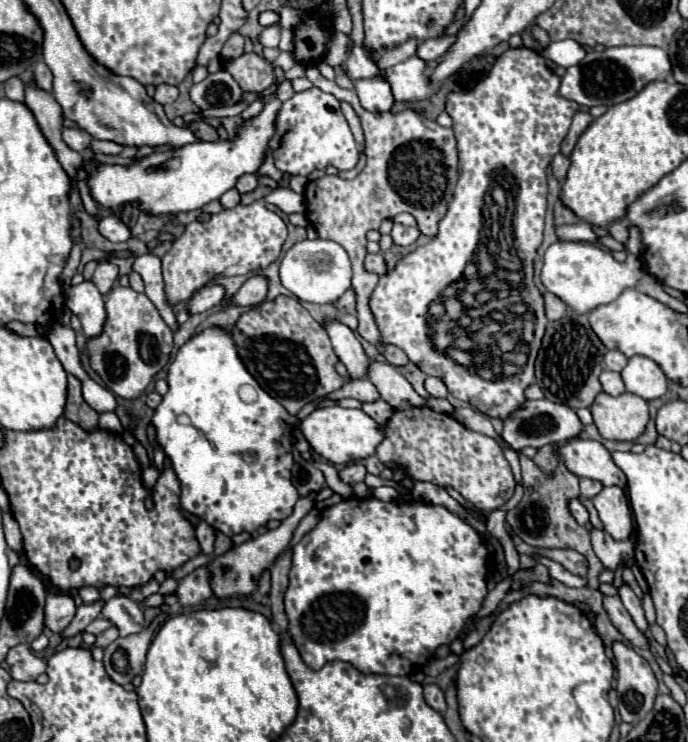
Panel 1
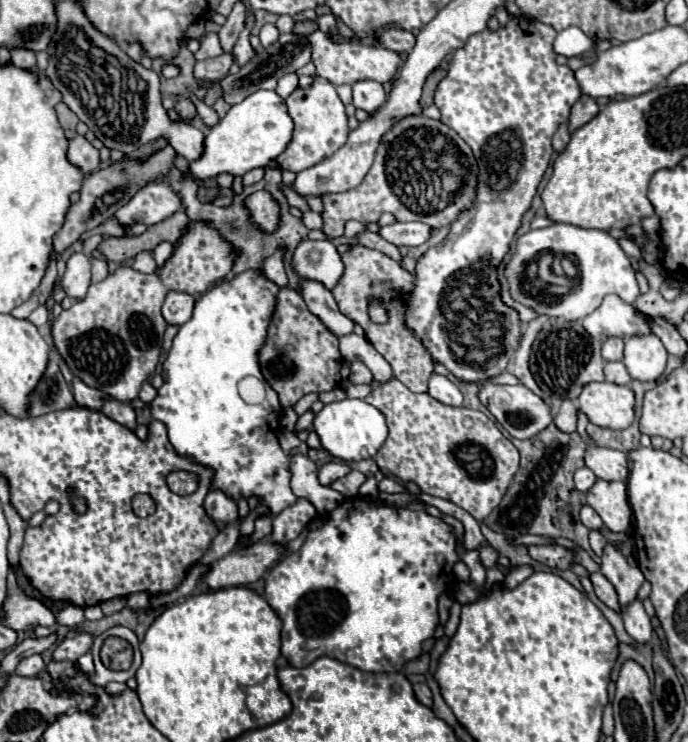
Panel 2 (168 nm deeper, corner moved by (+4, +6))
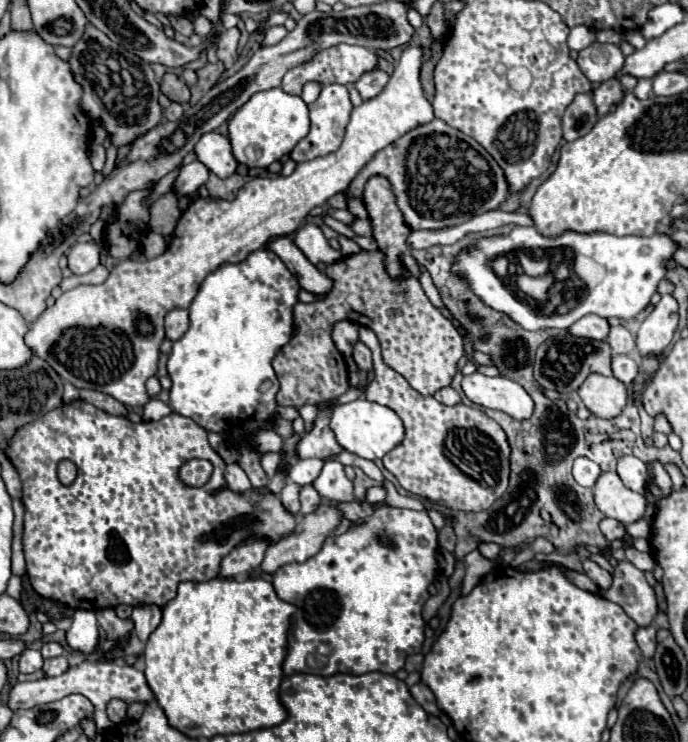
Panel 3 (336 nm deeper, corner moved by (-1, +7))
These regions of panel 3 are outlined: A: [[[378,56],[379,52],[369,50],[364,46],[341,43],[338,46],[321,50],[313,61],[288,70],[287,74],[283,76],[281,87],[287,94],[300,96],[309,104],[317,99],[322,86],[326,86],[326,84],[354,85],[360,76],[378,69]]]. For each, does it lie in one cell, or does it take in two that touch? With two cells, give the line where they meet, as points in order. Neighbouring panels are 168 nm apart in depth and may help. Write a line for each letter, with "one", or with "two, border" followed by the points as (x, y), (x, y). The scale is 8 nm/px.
A: two, border (322, 85), (315, 80), (310, 80), (301, 88), (300, 95)

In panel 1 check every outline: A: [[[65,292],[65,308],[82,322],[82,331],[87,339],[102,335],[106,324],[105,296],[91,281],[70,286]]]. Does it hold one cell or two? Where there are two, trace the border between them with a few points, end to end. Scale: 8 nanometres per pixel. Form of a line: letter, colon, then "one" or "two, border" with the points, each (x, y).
A: one

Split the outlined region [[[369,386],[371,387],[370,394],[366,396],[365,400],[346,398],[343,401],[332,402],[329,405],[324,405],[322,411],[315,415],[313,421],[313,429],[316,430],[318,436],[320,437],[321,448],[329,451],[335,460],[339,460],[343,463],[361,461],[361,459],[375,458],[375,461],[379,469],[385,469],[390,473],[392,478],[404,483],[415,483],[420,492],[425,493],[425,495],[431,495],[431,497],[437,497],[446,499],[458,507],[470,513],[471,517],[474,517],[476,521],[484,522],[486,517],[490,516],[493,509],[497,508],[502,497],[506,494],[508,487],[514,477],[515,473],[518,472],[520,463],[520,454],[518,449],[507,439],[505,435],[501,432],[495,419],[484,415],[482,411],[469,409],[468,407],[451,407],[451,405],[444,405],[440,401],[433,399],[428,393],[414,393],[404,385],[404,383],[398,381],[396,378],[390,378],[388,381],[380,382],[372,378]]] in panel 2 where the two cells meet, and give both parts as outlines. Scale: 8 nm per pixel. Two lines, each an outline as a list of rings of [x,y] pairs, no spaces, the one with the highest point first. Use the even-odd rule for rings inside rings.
[[[372,378],[369,386],[371,391],[365,400],[382,411],[389,429],[386,442],[375,457],[378,468],[385,469],[402,484],[415,483],[425,495],[455,503],[476,521],[484,522],[502,501],[520,463],[518,449],[503,435],[496,420],[479,410],[444,405],[428,393],[414,393],[396,378],[383,382]]]
[[[346,398],[324,405],[313,421],[313,429],[320,437],[321,448],[343,463],[375,458],[389,435],[382,411],[363,399]]]

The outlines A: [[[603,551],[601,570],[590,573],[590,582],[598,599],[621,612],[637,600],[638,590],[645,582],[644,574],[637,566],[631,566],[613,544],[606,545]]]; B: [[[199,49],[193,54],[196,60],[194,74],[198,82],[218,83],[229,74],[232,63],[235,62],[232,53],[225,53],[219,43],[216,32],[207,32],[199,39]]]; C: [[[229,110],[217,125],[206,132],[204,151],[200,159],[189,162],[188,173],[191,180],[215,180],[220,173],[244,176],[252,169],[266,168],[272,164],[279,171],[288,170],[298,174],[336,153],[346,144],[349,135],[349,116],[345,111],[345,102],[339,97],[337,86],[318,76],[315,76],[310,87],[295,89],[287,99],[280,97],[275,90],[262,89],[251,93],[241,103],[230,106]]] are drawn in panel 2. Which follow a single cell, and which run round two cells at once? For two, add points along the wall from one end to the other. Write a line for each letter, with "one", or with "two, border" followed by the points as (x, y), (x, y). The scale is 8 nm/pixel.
A: two, border (601, 570), (600, 572), (613, 586), (614, 592), (617, 595), (618, 606), (621, 609)
B: two, border (223, 52), (209, 57), (196, 62)
C: two, border (285, 99), (287, 113), (293, 121), (292, 139), (274, 160), (274, 163)

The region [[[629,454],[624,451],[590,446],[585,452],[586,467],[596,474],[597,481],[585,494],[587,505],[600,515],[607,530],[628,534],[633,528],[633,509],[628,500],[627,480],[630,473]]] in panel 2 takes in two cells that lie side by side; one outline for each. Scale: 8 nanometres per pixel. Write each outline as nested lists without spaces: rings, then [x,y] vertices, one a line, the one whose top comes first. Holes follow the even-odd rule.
[[[590,446],[585,452],[586,467],[592,469],[596,478],[605,481],[627,482],[630,465],[629,454],[624,451]]]
[[[597,478],[594,486],[585,494],[587,505],[592,507],[600,515],[607,530],[616,534],[628,534],[633,528],[633,509],[628,500],[627,482],[605,481]]]

